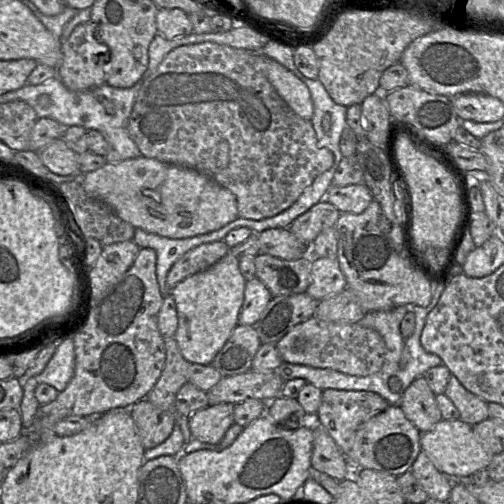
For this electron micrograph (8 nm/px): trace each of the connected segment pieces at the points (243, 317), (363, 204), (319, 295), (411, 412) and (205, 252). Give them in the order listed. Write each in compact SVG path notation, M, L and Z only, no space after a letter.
M258 278L246 282L244 301L238 316L238 324L253 326L260 318L269 301L271 292Z
M352 184L344 187L331 186L324 199L341 213L361 214L374 197L365 184Z
M314 257L311 264L310 284L306 293L317 301L339 294L347 288L338 259Z
M423 376L416 378L402 396L402 411L421 433L431 430L443 419L435 398Z
M224 240L201 244L185 253L168 272L166 284L171 291L185 278L204 271L230 252Z

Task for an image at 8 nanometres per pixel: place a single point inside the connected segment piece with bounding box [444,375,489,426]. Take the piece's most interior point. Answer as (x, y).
(473, 409)

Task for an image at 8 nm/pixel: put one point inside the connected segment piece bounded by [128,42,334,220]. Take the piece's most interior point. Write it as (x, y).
(201, 94)

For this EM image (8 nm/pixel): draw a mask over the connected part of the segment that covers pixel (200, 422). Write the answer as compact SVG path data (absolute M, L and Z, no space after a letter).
M232 403L208 405L192 413L189 429L193 438L210 444L218 444L230 426L234 424Z

